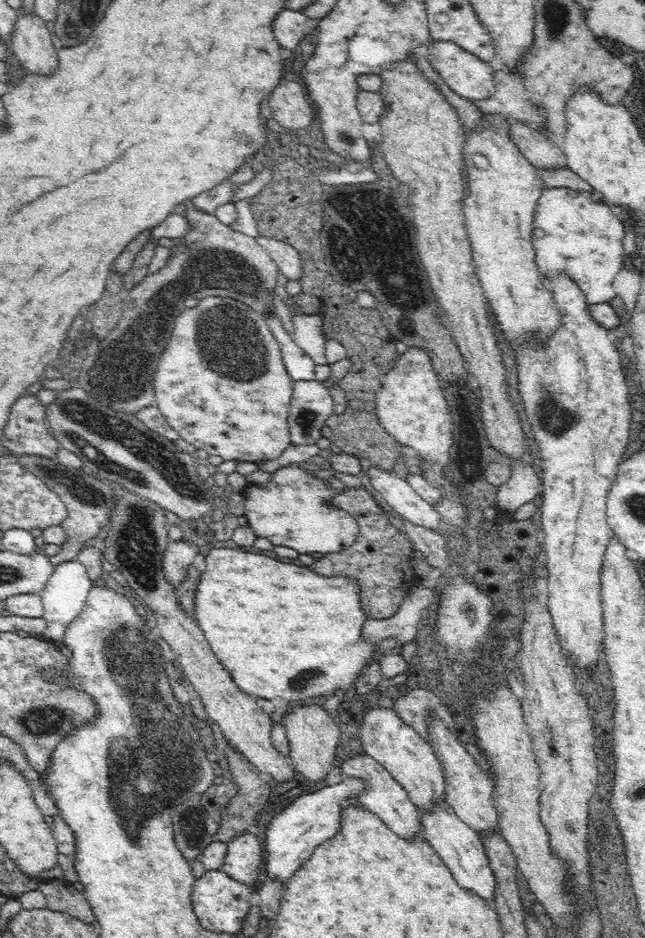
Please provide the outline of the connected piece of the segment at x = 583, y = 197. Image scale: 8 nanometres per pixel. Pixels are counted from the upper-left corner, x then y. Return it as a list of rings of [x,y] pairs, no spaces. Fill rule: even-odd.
[[[546,187],[537,200],[536,214],[534,214],[534,248],[536,248],[536,262],[540,270],[566,270],[574,282],[578,282],[580,290],[587,298],[589,305],[608,304],[615,296],[612,282],[624,264],[624,220],[614,212],[618,208],[610,208],[606,204],[588,202],[588,194],[575,191],[568,187]]]

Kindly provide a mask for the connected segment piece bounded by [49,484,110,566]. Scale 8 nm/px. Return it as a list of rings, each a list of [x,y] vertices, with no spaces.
[[[56,484],[54,493],[66,505],[68,516],[61,527],[66,533],[65,541],[60,545],[60,552],[49,557],[52,566],[78,559],[79,552],[86,540],[98,535],[98,530],[108,522],[110,512],[102,506],[88,506],[76,500],[64,486]]]

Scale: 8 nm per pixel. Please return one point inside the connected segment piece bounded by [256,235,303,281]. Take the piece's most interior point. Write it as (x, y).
(287, 258)

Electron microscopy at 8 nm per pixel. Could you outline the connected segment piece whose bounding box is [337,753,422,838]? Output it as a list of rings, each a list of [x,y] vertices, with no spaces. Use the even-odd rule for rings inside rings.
[[[365,753],[354,754],[354,756],[343,761],[337,771],[346,775],[354,775],[354,779],[360,779],[366,785],[362,793],[358,794],[359,804],[362,804],[364,810],[368,810],[381,818],[387,828],[394,830],[402,838],[422,835],[421,814],[418,812],[420,808],[407,796],[406,789],[380,763],[374,761],[374,758]]]

